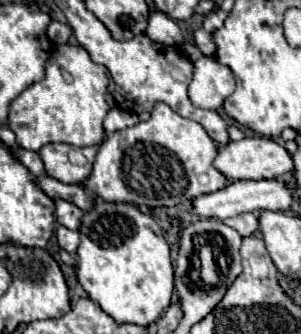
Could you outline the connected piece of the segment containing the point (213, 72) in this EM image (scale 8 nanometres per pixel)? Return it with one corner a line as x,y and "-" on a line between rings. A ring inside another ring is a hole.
201,57
195,61
193,81
189,83
189,99
201,109
219,109
223,101
235,91
233,71
221,65
215,57

